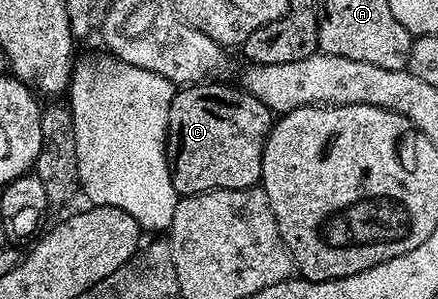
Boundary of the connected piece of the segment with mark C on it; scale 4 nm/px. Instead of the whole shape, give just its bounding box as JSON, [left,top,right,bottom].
[166,81,275,196]

